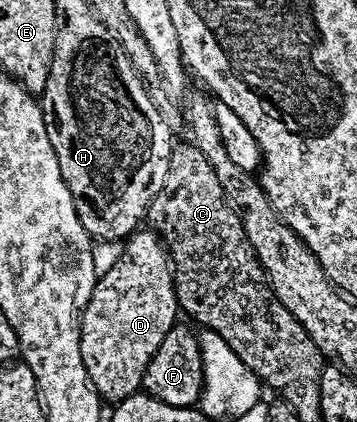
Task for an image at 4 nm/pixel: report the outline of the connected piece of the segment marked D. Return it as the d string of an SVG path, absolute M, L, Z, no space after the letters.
M136 231L122 242L123 254L96 280L79 323L79 346L87 378L104 402L118 403L140 392L145 367L149 367L161 339L177 324L175 313L180 312L171 258L158 233L143 232Z

